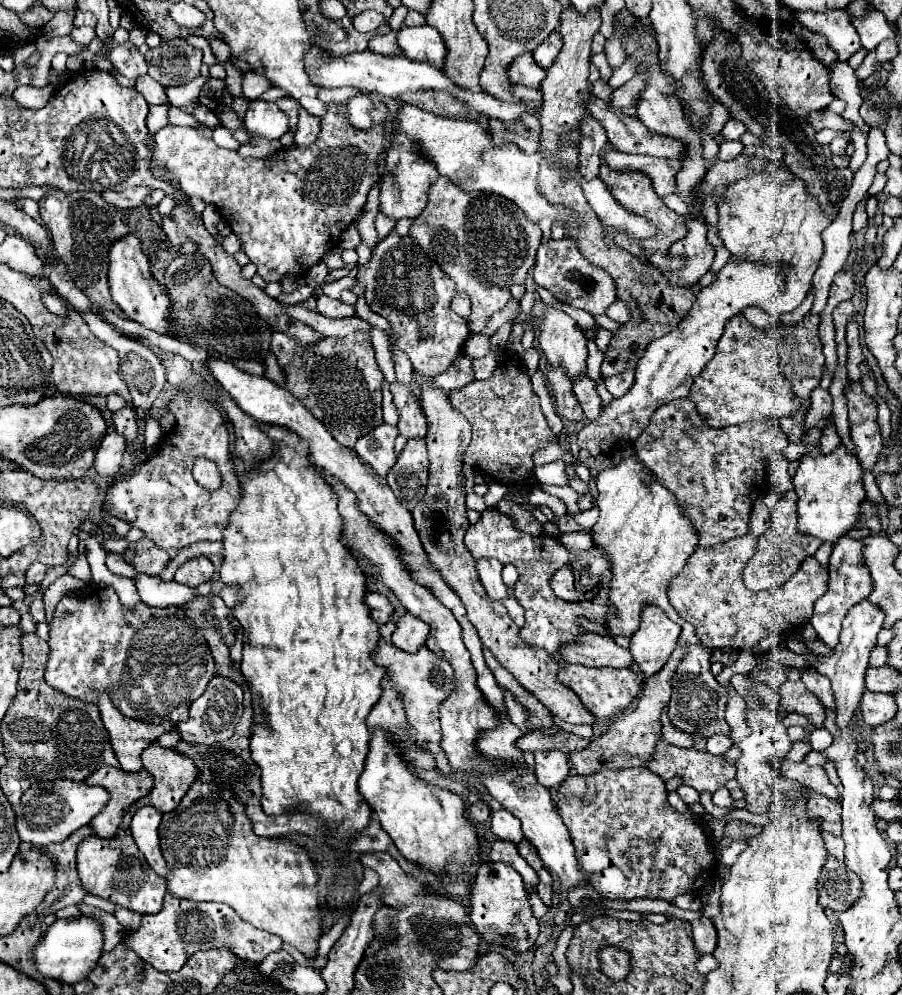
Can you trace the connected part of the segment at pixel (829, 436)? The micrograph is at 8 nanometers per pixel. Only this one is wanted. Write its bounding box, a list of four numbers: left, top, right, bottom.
[819,422,841,454]

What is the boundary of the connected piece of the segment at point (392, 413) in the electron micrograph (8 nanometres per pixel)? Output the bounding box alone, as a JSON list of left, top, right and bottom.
[382,380,399,426]

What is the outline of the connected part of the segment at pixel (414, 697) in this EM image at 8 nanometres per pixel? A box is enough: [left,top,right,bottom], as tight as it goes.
[374,640,452,758]

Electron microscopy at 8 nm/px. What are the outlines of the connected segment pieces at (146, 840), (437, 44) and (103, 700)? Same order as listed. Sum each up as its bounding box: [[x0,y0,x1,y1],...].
[[132,806,168,878],[396,26,446,68],[98,694,174,772]]

